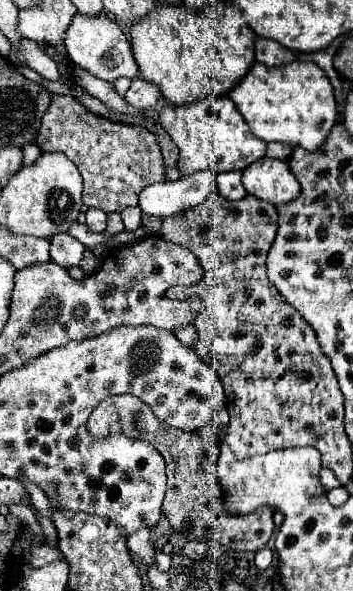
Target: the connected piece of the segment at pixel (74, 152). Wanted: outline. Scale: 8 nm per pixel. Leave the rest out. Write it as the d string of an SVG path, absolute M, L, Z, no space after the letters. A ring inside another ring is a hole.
M53 96L51 106L43 116L43 122L39 128L39 148L43 152L63 152L77 166L83 178L83 204L89 208L91 206L101 208L107 214L121 212L127 206L135 206L139 190L143 190L153 182L167 180L163 154L159 150L155 134L151 134L141 126L127 126L123 122L111 122L103 116L97 116L89 112L85 106L81 106L73 96Z

